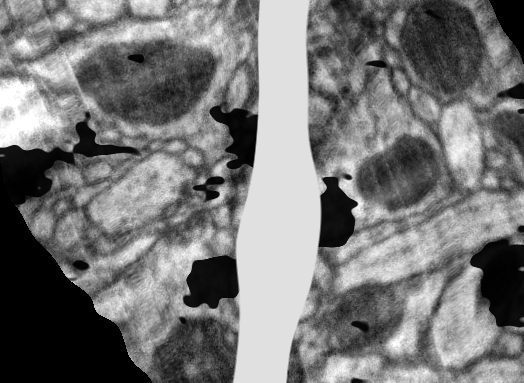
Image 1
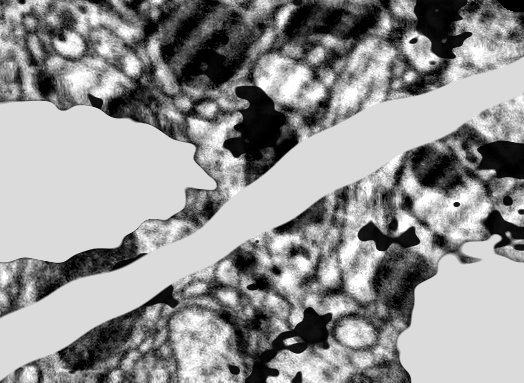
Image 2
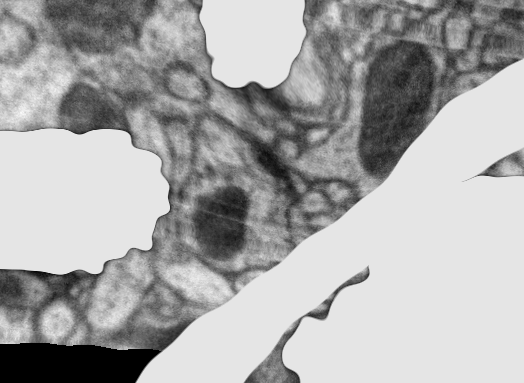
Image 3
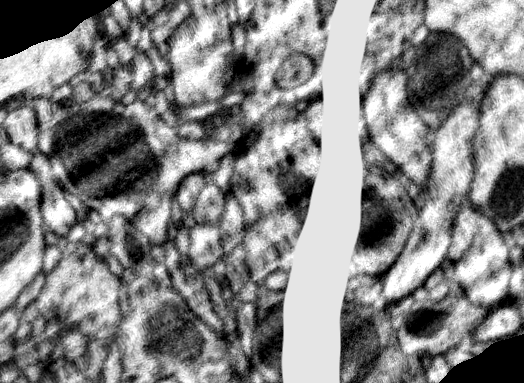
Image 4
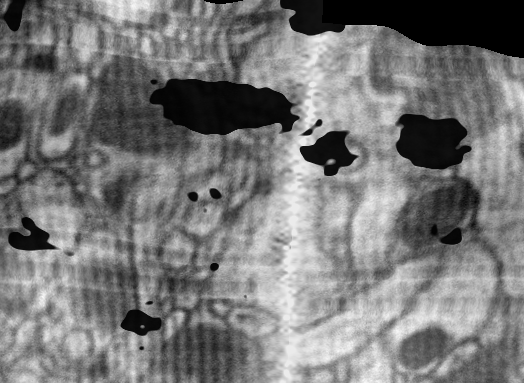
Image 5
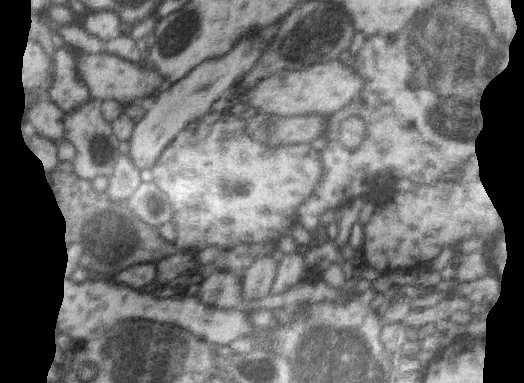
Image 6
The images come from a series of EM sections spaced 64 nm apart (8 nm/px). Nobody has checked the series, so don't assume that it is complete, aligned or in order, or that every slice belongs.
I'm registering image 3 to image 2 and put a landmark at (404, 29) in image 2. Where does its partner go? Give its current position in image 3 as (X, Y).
(76, 338)

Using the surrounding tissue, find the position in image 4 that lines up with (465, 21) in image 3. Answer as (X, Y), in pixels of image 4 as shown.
(9, 116)

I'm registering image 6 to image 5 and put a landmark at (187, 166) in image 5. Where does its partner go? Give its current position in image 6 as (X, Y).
(287, 316)

